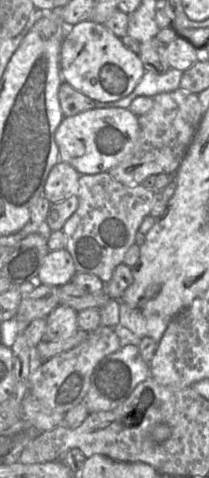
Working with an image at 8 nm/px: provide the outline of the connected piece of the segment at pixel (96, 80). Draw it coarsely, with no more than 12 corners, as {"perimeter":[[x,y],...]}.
{"perimeter":[[104,24],[67,26],[65,82],[94,101],[128,96],[145,73]]}

